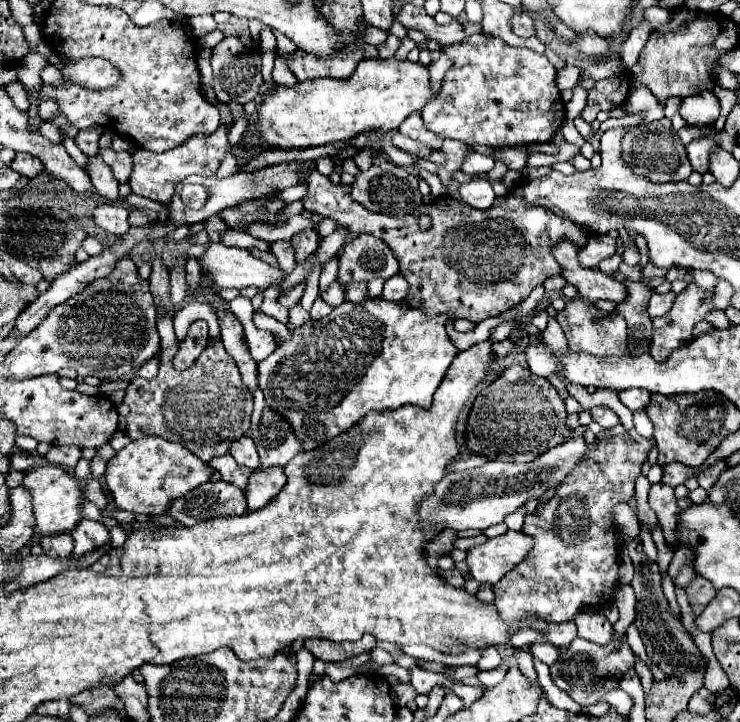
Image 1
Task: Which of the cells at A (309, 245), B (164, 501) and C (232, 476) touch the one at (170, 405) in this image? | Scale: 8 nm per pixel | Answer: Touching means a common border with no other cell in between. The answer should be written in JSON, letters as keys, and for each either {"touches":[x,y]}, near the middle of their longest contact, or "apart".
{"A":"apart","B":{"touches":[174,441]},"C":{"touches":[216,456]}}

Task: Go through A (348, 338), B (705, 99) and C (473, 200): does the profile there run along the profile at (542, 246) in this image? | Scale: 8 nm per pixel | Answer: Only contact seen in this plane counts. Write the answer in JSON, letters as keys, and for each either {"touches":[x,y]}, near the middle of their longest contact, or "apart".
{"A":{"touches":[425,312]},"B":"apart","C":{"touches":[486,209]}}

